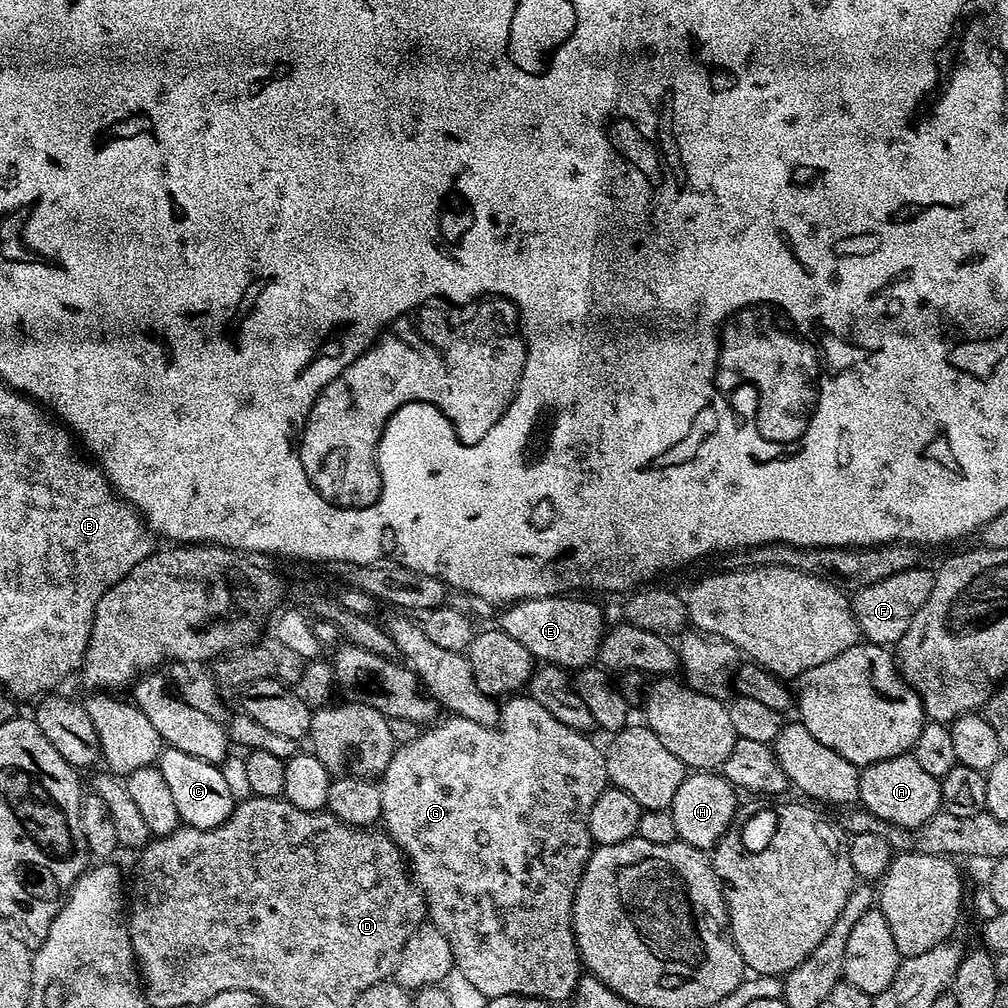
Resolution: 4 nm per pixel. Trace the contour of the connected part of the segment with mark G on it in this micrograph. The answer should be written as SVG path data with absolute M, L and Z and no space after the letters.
M513 694L498 709L500 719L495 726L470 722L461 716L448 714L443 717L444 721L441 719L425 727L410 743L399 745L378 780L382 798L380 820L388 831L385 832L387 839L393 840L403 852L412 883L424 895L427 919L440 931L442 938L450 942L455 971L466 974L466 979L486 998L514 994L533 996L549 1002L567 1001L575 993L576 984L582 975L580 952L572 933L572 907L578 882L594 851L592 835L588 829L590 810L610 784L604 752L596 749L595 742L587 740L589 737L585 733L558 722L558 718L554 718L550 710L538 706L530 694Z

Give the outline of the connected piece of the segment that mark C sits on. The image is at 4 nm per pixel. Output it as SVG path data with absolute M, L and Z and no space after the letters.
M165 747L161 751L158 767L162 778L170 785L174 802L178 805L181 821L190 828L217 828L226 818L230 818L234 807L232 788L224 777L224 768L202 762L194 754L182 754L182 750Z

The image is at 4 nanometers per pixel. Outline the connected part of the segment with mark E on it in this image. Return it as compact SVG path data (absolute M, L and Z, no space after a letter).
M572 594L543 596L533 600L517 600L509 604L498 621L501 632L510 634L514 642L522 642L537 661L556 664L560 668L579 670L589 667L600 655L600 643L606 631L604 612L588 600Z

